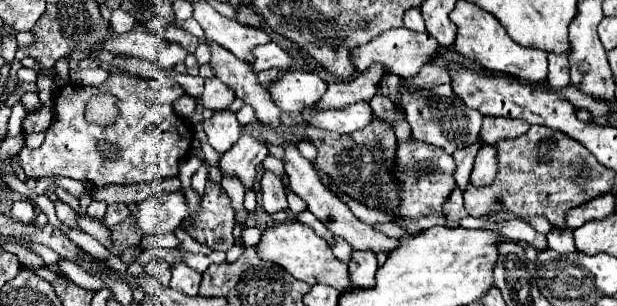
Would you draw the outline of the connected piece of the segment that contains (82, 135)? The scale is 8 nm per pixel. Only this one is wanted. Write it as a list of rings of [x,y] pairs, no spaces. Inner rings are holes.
[[[110,75],[98,87],[80,87],[74,83],[60,87],[54,99],[58,119],[48,129],[44,143],[38,149],[24,147],[20,151],[26,177],[60,175],[104,187],[178,175],[178,163],[188,156],[192,142],[190,129],[172,109],[172,101],[180,95],[184,95],[184,89],[172,77],[136,79],[130,75]],[[98,93],[110,93],[118,99],[118,119],[110,125],[86,123],[84,119],[86,103]]]

